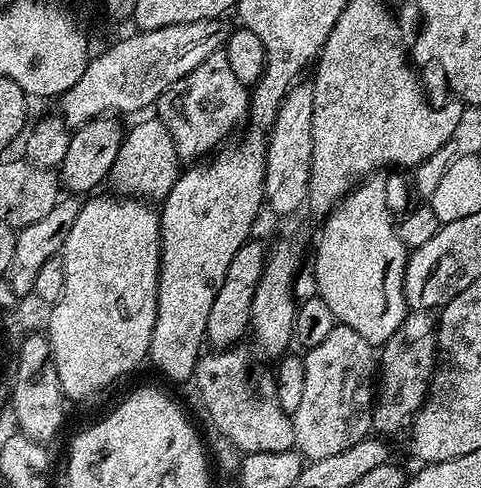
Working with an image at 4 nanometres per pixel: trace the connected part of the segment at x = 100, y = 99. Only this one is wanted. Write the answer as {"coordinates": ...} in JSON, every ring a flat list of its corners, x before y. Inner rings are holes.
{"coordinates":[[203,20,162,26,158,30,133,31,133,36,89,59,82,78,59,97,59,115,63,116,65,124,79,126,105,114,140,112,151,104,153,107,171,84,186,78,186,74,190,74,198,62,206,62,210,54,221,51,226,36,220,33,220,26,220,20]]}

